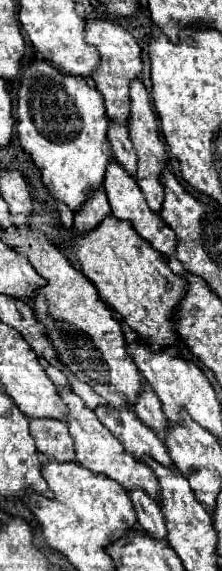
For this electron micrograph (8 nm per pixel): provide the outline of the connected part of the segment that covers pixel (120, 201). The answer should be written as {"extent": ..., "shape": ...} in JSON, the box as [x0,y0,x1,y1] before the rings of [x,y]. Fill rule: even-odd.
{"extent":[103,158,177,256],"shape":[[[113,158],[113,162],[109,162],[109,166],[107,166],[103,188],[105,188],[105,192],[107,192],[107,198],[109,198],[109,204],[111,204],[111,214],[113,214],[115,218],[119,218],[119,220],[129,220],[129,222],[133,224],[133,228],[137,230],[137,234],[141,234],[141,238],[145,238],[147,242],[151,242],[151,246],[153,246],[155,250],[159,250],[163,256],[169,256],[169,254],[175,250],[175,246],[177,246],[177,236],[175,236],[175,232],[169,228],[169,224],[163,222],[163,218],[161,218],[157,212],[153,212],[153,210],[147,206],[147,202],[145,202],[145,198],[143,198],[143,194],[141,194],[141,190],[139,190],[139,186],[137,186],[137,182],[135,182],[135,178],[133,178],[115,158]]]}

